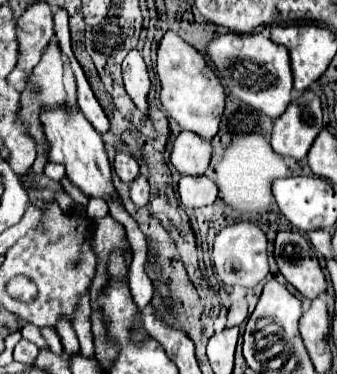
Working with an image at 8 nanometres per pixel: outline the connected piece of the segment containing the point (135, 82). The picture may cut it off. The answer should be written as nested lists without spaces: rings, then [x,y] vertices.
[[[135,49],[129,51],[123,61],[123,83],[137,109],[141,109],[141,113],[147,113],[147,91],[151,87],[151,81],[149,81],[147,65],[141,53]]]

